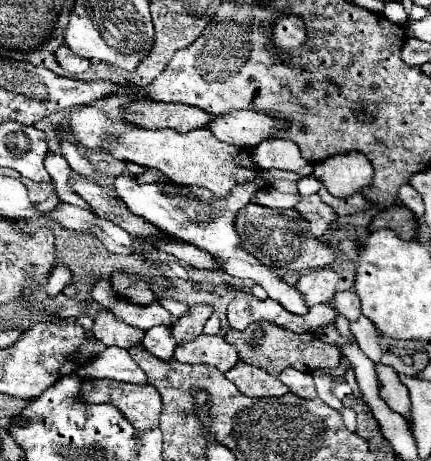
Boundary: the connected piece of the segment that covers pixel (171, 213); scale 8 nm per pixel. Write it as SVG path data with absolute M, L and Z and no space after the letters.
M56 126L58 130L58 142L60 142L60 152L62 156L68 160L70 168L102 186L112 186L116 188L116 196L128 206L128 210L136 216L140 216L142 220L154 224L160 232L194 244L196 248L208 252L214 256L214 260L218 262L220 270L224 270L226 274L240 278L240 280L254 280L256 284L260 284L268 296L272 300L278 300L288 312L292 314L306 314L310 308L304 302L304 296L290 284L286 284L282 278L278 278L274 274L274 270L270 270L268 266L264 266L260 260L256 260L250 252L246 252L244 248L240 248L240 238L238 232L234 228L234 218L238 214L240 208L244 208L252 194L256 192L256 188L264 188L270 186L274 182L274 178L268 172L262 172L262 176L256 176L250 184L238 184L238 188L234 188L234 192L230 192L230 196L214 196L212 192L206 192L206 188L198 188L198 186L182 186L182 184L174 184L174 182L156 182L156 184L136 184L136 178L130 174L120 174L118 178L104 178L98 174L98 170L88 162L88 158L84 158L76 144L70 140L70 136L66 136L62 126Z

